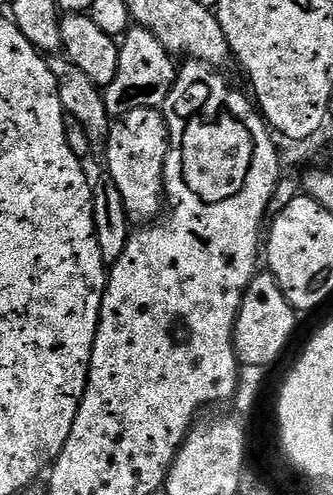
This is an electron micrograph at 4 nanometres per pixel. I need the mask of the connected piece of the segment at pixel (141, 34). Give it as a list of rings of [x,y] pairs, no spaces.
[[[138,27],[128,29],[119,47],[117,75],[113,83],[102,90],[108,113],[116,118],[138,109],[159,109],[173,87],[176,72],[176,58],[149,30]]]

